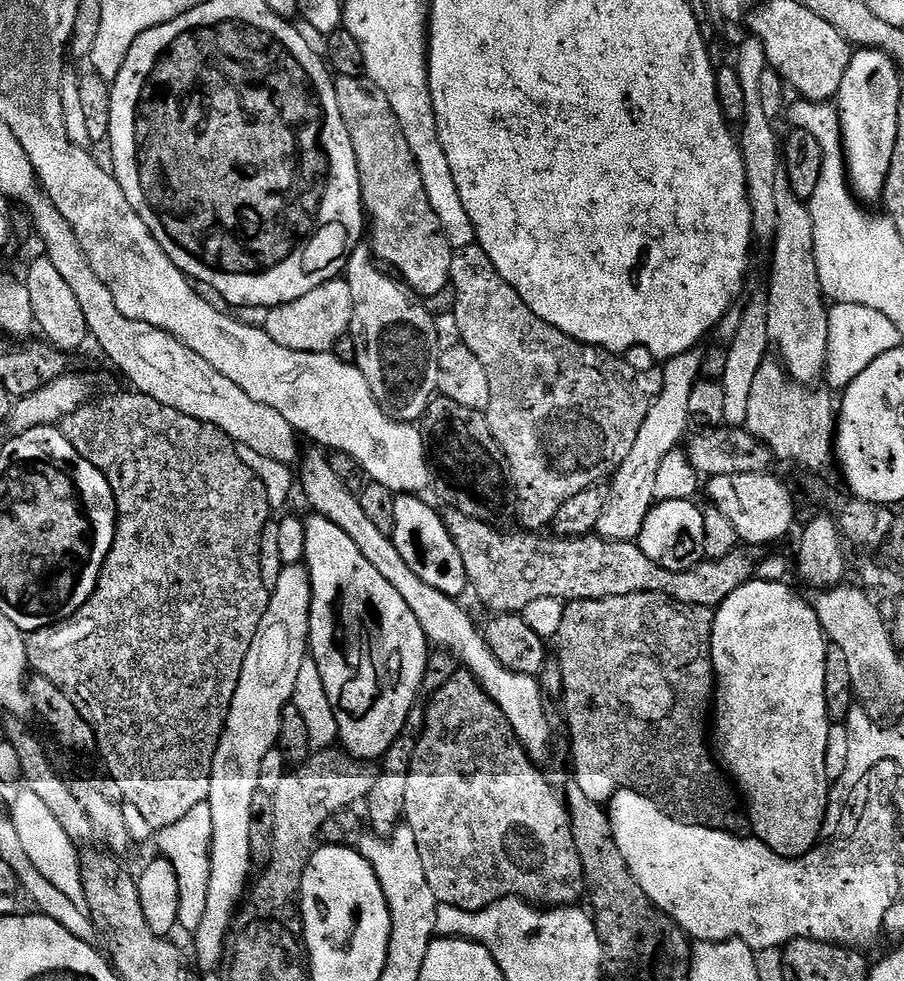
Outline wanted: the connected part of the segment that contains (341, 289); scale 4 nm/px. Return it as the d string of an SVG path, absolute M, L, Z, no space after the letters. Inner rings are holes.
M337 278L318 286L318 290L310 290L310 294L302 294L294 302L267 309L268 317L262 321L262 327L278 346L299 352L332 352L335 344L349 335L353 314L354 294L350 294L347 279Z

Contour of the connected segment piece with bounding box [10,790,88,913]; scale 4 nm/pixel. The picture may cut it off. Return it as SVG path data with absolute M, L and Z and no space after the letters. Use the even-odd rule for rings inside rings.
M21 790L16 796L16 801L12 804L10 811L11 820L18 828L19 837L23 843L23 848L27 851L27 856L37 866L39 873L51 883L58 886L66 897L77 909L87 913L86 890L82 890L82 874L80 873L80 852L78 845L71 840L58 826L58 821L54 819L54 814L50 814L50 809L38 798L38 794Z

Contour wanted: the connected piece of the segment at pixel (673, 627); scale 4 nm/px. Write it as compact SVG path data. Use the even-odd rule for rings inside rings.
M639 592L638 594L622 594L601 600L573 600L565 603L562 630L558 637L560 644L560 673L564 682L562 701L564 712L568 715L568 732L572 735L572 768L576 771L575 787L590 798L590 802L607 805L616 792L629 788L641 792L663 808L669 816L681 820L683 824L693 824L703 828L713 828L719 832L743 833L749 827L748 813L742 807L741 797L734 787L733 781L726 775L725 769L718 763L713 749L710 747L710 728L704 725L704 715L709 715L710 705L714 700L714 673L712 670L712 627L716 617L713 609L693 604L679 604L662 594Z

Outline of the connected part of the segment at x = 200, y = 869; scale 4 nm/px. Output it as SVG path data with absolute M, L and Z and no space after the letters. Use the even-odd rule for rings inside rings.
M208 803L194 806L186 818L174 822L174 826L159 829L159 855L167 859L178 876L179 905L177 922L181 929L185 928L188 934L196 933L206 913L206 902L209 897L211 878L211 835L213 819Z

